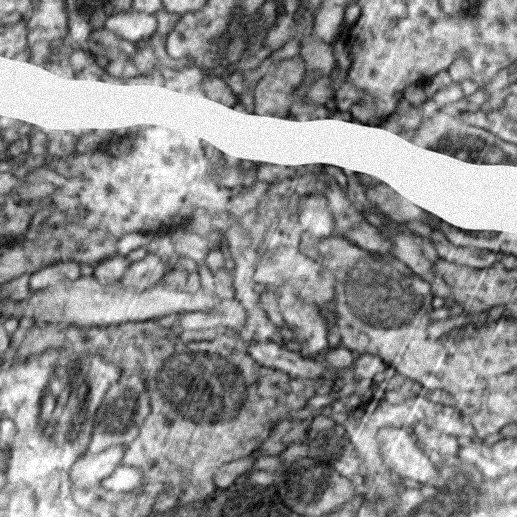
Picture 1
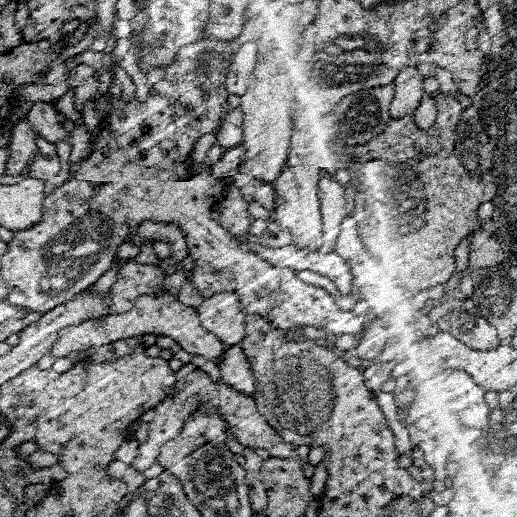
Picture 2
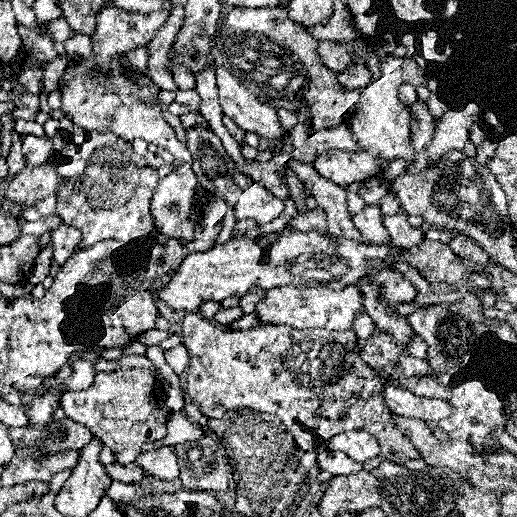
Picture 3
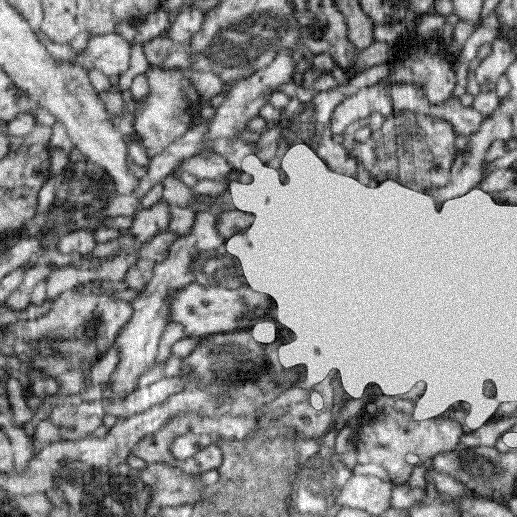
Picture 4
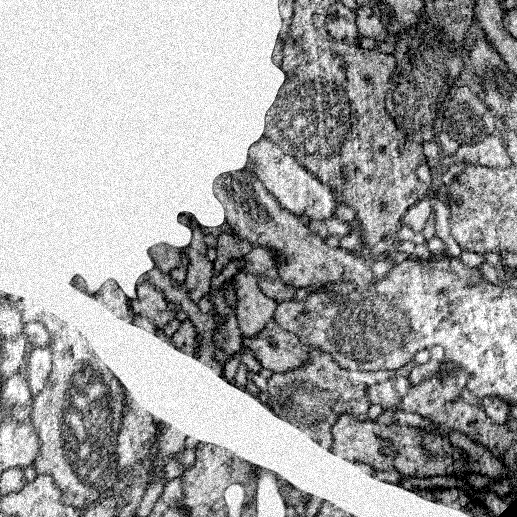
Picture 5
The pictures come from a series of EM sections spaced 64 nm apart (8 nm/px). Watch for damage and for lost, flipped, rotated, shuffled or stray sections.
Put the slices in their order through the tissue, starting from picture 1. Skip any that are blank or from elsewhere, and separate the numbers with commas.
1, 2, 5, 3, 4

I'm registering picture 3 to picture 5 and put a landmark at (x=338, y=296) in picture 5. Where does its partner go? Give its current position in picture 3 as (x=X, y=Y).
(x=189, y=266)

